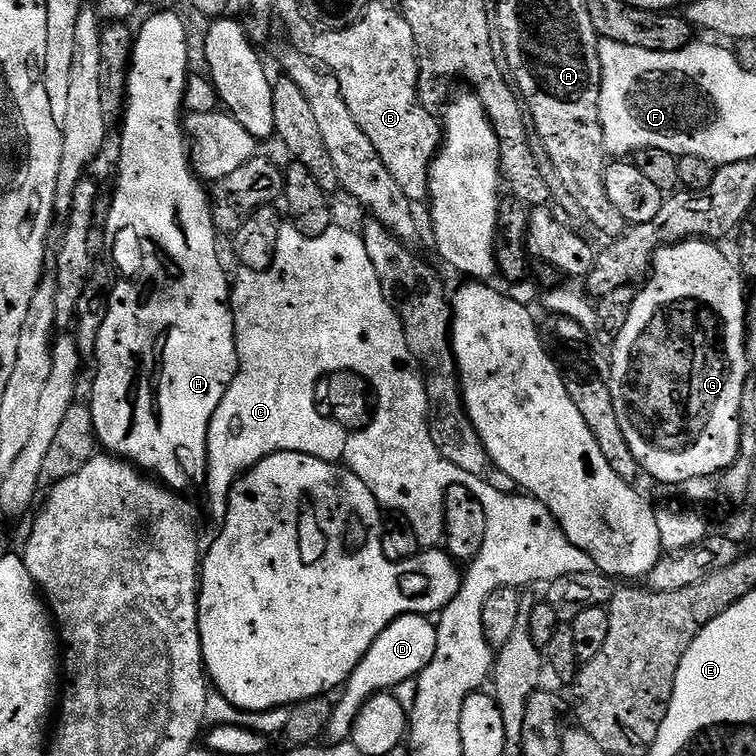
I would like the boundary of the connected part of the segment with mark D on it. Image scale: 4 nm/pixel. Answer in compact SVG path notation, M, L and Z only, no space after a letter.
M399 616L366 650L362 662L354 666L348 683L343 685L339 693L340 701L335 701L332 717L328 723L326 740L329 745L351 741L354 722L362 710L362 706L377 692L393 690L400 682L414 679L420 675L424 667L434 658L436 644L436 627L426 616Z

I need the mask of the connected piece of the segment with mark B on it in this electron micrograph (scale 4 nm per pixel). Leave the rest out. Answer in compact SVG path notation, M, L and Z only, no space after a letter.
M374 2L355 24L349 24L347 28L324 30L321 36L314 37L310 52L331 70L334 78L338 78L338 86L342 86L342 98L346 98L346 106L350 106L354 122L358 122L358 126L362 126L362 134L374 142L378 158L382 158L386 170L394 174L398 186L402 186L402 194L406 194L406 198L413 202L427 201L432 160L442 143L442 124L420 102L420 61L416 55L414 30L410 30L410 22L406 22L403 11L396 9L395 12L388 4Z

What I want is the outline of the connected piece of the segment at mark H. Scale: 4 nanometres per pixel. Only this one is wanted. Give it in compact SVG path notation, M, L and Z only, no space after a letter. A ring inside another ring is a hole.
M156 12L144 25L141 26L140 32L135 33L134 43L132 46L132 67L128 70L128 99L126 107L122 113L122 125L124 129L120 132L120 173L116 176L116 193L112 196L112 205L108 208L108 232L112 235L112 264L116 267L116 272L120 277L116 280L116 285L113 283L110 288L110 295L108 297L108 313L106 314L106 322L102 322L102 330L98 330L98 338L96 339L96 351L94 353L94 361L96 360L96 381L92 384L92 400L90 399L90 407L92 410L92 417L94 418L94 430L96 431L96 438L99 447L105 453L111 454L121 460L126 460L130 464L136 465L137 468L143 470L145 473L151 474L164 487L173 490L184 490L180 488L188 488L192 484L192 480L196 482L203 481L204 473L208 471L208 431L210 430L210 422L214 410L218 410L218 402L222 402L222 398L226 394L226 390L230 386L232 379L236 377L236 327L234 326L234 314L232 313L232 305L230 303L230 280L224 277L224 268L220 265L220 252L216 249L216 236L218 237L218 229L212 223L212 206L210 203L209 193L206 191L205 185L201 183L195 172L192 170L192 161L188 151L188 141L184 135L184 125L182 123L182 109L184 108L184 91L186 90L186 82L190 75L188 69L188 28L184 25L184 20L176 12Z

